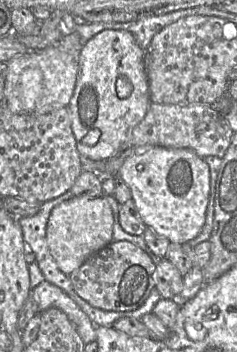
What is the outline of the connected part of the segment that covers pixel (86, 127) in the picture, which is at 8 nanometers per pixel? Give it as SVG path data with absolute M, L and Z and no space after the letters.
M114 29L98 33L80 50L78 79L68 107L77 150L81 155L81 164L82 158L106 161L114 156L147 114L151 100L144 65L145 53L130 32Z

